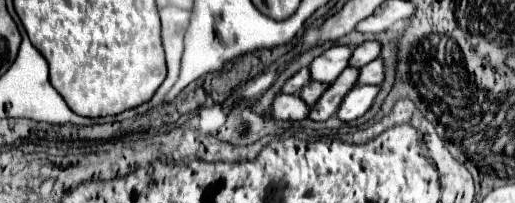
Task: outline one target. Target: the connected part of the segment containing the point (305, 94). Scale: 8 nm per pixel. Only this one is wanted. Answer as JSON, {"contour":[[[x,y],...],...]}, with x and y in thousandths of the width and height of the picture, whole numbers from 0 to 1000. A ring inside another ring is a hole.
{"contour":[[[598,409],[598,419],[590,419],[590,438],[586,438],[586,458],[583,458],[583,488],[590,498],[590,507],[602,507],[598,527],[606,527],[614,498],[617,498],[617,478],[629,458],[629,438],[633,438],[637,419],[621,419],[621,409]]]}

